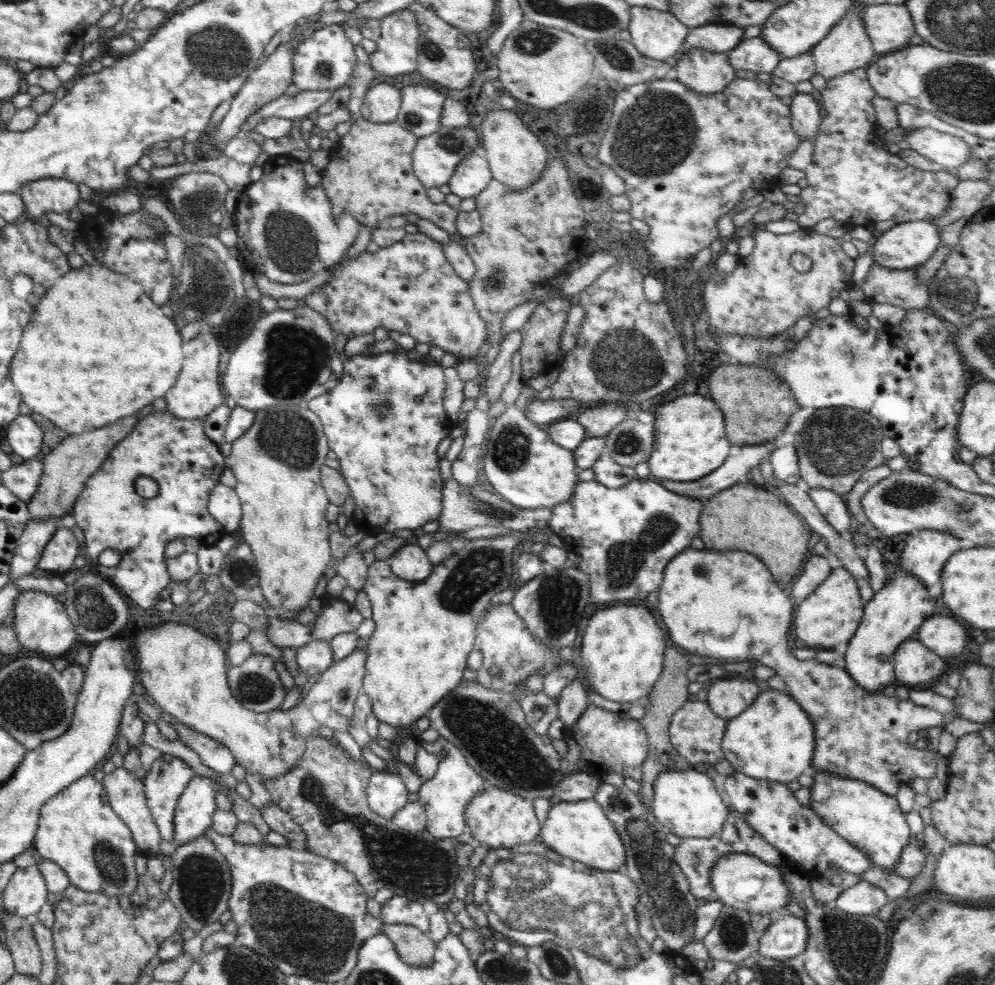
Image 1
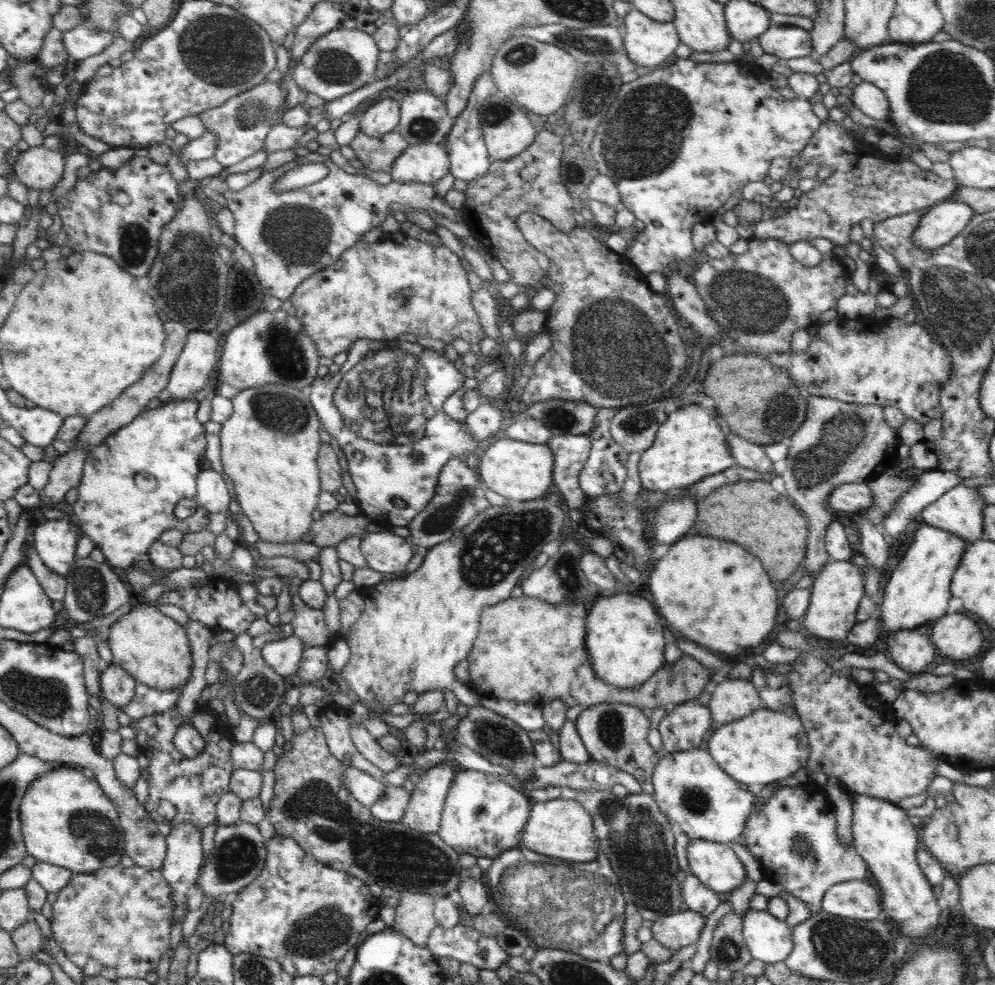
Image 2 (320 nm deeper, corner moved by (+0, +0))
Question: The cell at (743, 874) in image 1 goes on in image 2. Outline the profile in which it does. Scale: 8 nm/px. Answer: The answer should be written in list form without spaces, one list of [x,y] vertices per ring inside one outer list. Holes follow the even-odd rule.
[[[690,840],[688,844],[690,872],[704,886],[726,897],[747,880],[742,861],[727,843]]]

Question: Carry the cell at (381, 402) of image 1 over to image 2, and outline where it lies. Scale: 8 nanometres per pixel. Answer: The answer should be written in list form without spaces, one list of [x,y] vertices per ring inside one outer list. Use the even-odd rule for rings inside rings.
[[[358,339],[347,350],[348,360],[336,374],[317,378],[308,396],[322,428],[336,438],[348,462],[347,471],[356,486],[355,502],[365,517],[388,527],[407,527],[427,507],[437,489],[443,466],[455,456],[473,455],[478,444],[472,440],[466,424],[444,413],[444,402],[463,388],[466,376],[455,364],[434,350],[416,343],[393,340]],[[394,500],[405,501],[405,508],[396,508]]]

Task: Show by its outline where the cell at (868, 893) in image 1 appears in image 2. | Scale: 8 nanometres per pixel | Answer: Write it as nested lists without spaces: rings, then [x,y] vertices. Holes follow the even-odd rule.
[[[866,879],[838,882],[824,894],[822,911],[860,921],[874,921],[882,914],[881,896]]]

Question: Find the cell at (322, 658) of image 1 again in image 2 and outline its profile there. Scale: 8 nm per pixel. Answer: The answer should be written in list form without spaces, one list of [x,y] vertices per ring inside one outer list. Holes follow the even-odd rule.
[[[294,635],[290,637],[271,637],[261,649],[262,658],[274,669],[276,674],[286,677],[297,674],[299,662],[306,647]]]

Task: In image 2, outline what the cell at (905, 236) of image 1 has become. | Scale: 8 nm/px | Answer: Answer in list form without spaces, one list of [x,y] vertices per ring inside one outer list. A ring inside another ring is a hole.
[[[940,201],[924,211],[914,231],[915,243],[925,251],[948,244],[971,221],[975,212],[965,202]]]

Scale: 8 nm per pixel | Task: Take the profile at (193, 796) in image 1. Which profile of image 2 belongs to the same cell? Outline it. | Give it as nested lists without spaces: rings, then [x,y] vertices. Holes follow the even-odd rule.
[[[181,822],[178,826],[171,827],[170,833],[165,837],[167,846],[165,860],[160,870],[162,877],[170,885],[174,898],[174,920],[178,923],[186,913],[186,897],[194,889],[198,873],[202,867],[204,852],[202,848],[202,833],[193,822]]]

